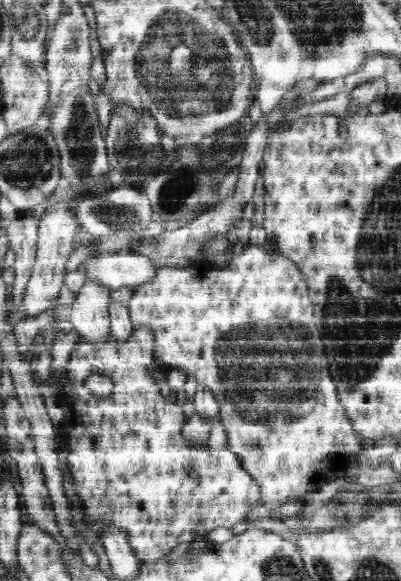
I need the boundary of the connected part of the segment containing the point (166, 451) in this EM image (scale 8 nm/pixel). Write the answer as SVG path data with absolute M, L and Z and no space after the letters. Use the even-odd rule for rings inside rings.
M136 323L132 326L131 335L128 336L124 342L118 342L117 338L111 338L111 340L105 340L105 342L90 342L90 339L85 338L79 342L79 346L74 346L73 354L71 354L71 360L69 360L69 366L67 366L67 374L69 374L69 380L73 382L73 396L65 396L69 400L69 410L65 410L65 424L59 424L59 427L55 428L59 435L61 445L69 445L70 454L67 463L67 472L73 481L74 488L76 490L76 496L79 498L77 506L83 508L85 511L85 518L88 522L88 526L96 531L99 542L101 542L102 534L107 529L121 529L127 533L127 540L135 553L135 556L140 561L147 563L157 561L158 558L163 557L163 554L167 554L171 548L175 548L177 544L183 544L183 542L191 542L195 536L205 536L207 532L215 530L219 527L231 529L235 524L242 522L246 519L248 512L255 508L257 505L261 505L260 488L255 479L242 467L242 461L239 457L235 456L235 453L229 451L227 446L224 449L215 451L211 450L211 442L187 442L187 438L183 438L183 426L187 426L187 410L183 410L183 402L175 402L175 398L163 398L163 386L159 386L159 378L155 378L155 366L159 366L159 362L155 362L156 358L153 358L154 346L154 330L151 330L145 323ZM93 374L101 376L108 376L113 380L113 394L111 396L97 396L94 395L91 390L87 390L85 386L85 380ZM190 470L196 470L198 472L197 479L193 479L189 476Z

